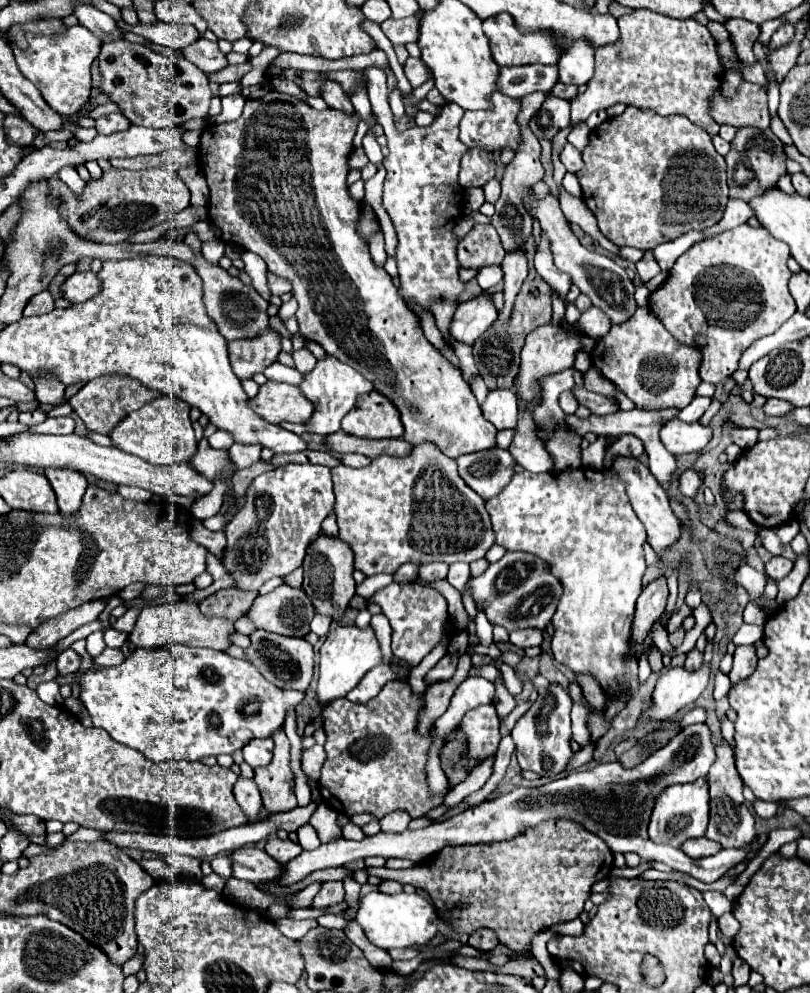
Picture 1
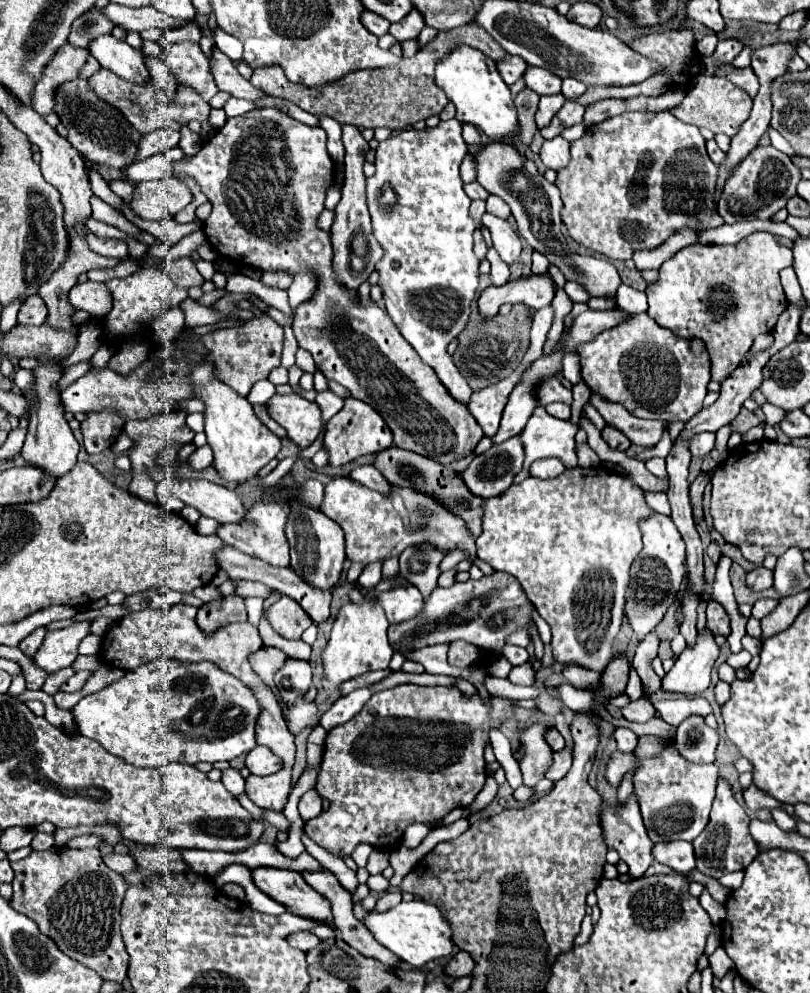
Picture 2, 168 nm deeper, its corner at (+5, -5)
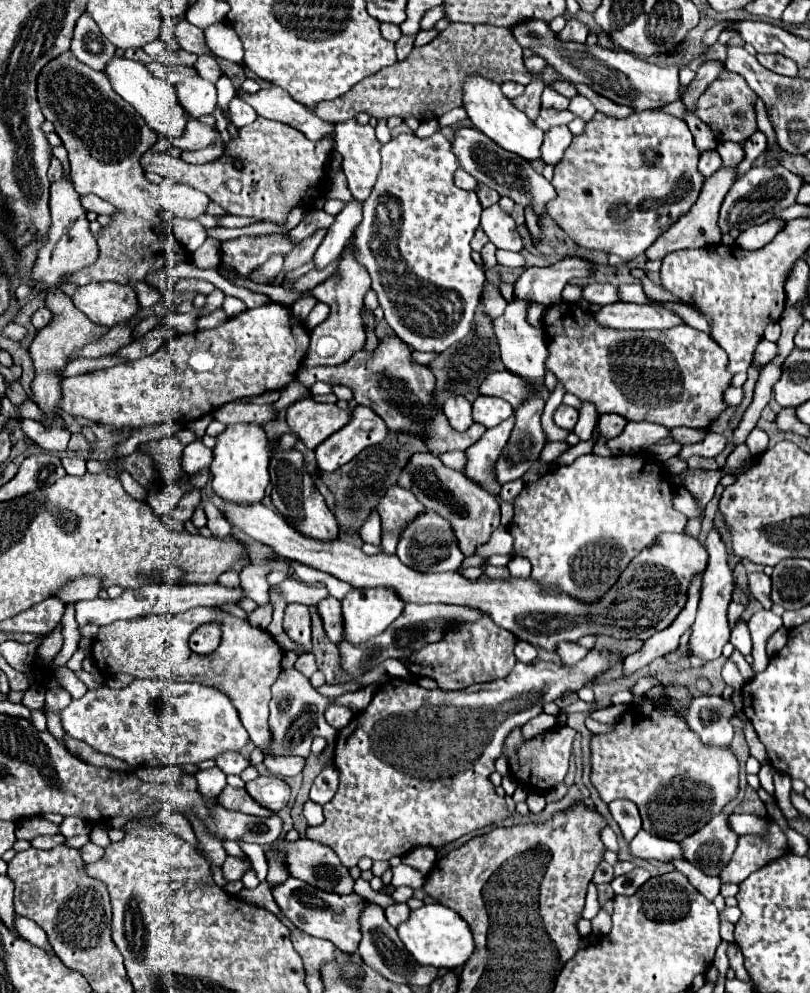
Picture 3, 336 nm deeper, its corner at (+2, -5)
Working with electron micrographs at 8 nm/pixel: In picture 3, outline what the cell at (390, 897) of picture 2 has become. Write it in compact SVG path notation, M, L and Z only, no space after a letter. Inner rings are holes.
M394 903L394 905L388 905L384 911L386 911L388 923L390 923L392 927L396 927L398 923L402 923L402 921L408 917L410 907L408 907L406 903Z

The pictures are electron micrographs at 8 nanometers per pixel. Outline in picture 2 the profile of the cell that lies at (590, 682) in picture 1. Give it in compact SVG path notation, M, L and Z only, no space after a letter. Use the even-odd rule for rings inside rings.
M569 663L563 667L563 675L565 679L575 687L575 689L585 689L585 685L593 685L599 681L599 673L597 671L589 671L585 667L579 667L575 663Z

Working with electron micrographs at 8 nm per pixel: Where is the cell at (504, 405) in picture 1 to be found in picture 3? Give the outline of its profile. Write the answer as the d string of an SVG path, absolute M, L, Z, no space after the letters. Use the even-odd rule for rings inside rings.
M480 395L474 403L472 403L472 419L476 423L482 423L484 427L496 427L500 425L504 419L508 419L514 413L514 409L510 407L510 403L506 403L504 399L498 397L488 397L488 395Z

